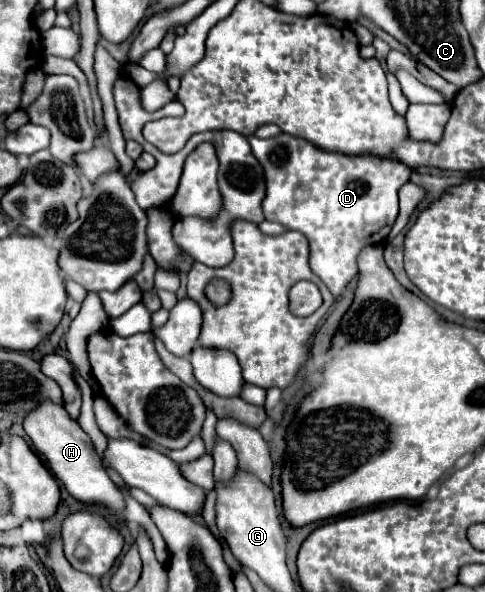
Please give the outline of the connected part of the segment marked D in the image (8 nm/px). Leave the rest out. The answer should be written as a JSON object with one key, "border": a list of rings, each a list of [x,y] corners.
{"border":[[[278,134],[276,138],[260,140],[248,136],[252,154],[264,168],[266,196],[262,202],[264,216],[270,222],[278,222],[288,230],[298,230],[308,238],[310,244],[310,268],[328,286],[334,296],[340,296],[346,284],[358,274],[356,258],[364,246],[380,244],[398,214],[398,188],[410,180],[412,170],[404,164],[392,160],[378,160],[368,156],[344,156],[334,152],[324,152],[302,138],[292,138],[288,134]]]}

